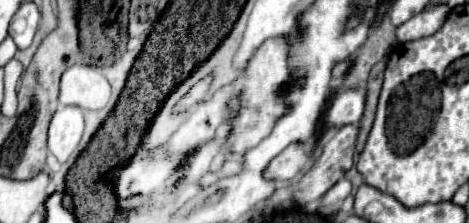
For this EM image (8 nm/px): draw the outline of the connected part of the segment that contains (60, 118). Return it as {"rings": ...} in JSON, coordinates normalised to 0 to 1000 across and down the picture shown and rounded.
{"rings":[[[126,480],[104,561],[100,659],[104,686],[122,704],[126,731],[139,731],[168,650],[177,605],[177,489],[168,480]]]}

